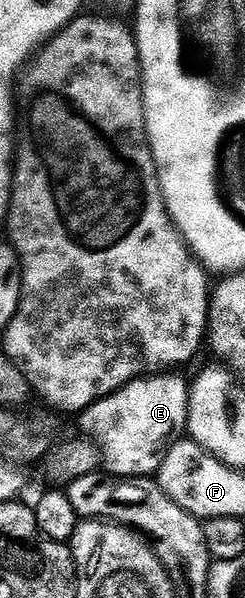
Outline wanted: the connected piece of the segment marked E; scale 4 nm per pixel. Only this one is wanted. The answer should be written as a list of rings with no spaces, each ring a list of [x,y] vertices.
[[[161,371],[143,377],[122,387],[100,401],[96,401],[86,410],[83,431],[89,438],[95,439],[104,450],[104,464],[113,477],[152,477],[159,474],[169,449],[185,436],[188,427],[189,382],[183,381],[176,371]]]

